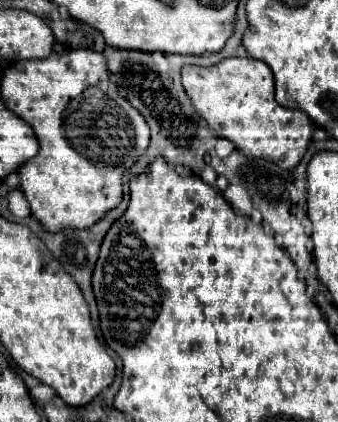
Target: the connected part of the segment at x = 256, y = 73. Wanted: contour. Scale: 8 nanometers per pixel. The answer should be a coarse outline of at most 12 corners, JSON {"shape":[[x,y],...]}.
{"shape":[[264,61],[182,67],[200,117],[248,157],[294,169],[312,119]]}

